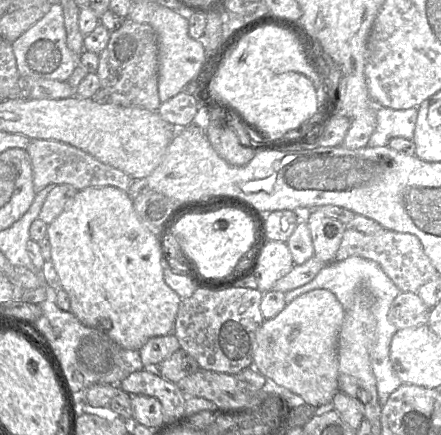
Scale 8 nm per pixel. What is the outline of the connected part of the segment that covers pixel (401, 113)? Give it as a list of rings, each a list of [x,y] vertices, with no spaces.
[[[376,106],[377,125],[367,146],[385,146],[395,137],[413,140],[417,116],[417,107],[395,110]]]

